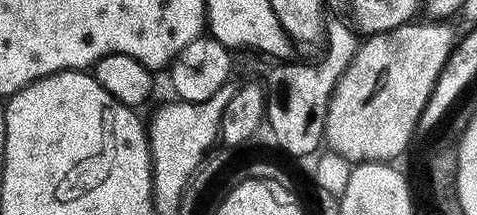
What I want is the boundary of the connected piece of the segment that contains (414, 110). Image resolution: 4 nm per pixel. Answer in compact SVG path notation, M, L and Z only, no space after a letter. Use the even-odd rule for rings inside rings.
M409 22L402 24L396 29L391 29L384 33L374 33L369 35L367 39L361 43L360 48L356 52L353 62L342 74L337 82L336 88L332 92L332 96L328 102L328 113L325 115L325 126L323 143L327 145L331 151L337 152L339 156L349 162L392 162L395 156L400 156L408 148L408 143L412 140L412 135L418 132L420 115L426 106L426 102L430 98L430 94L436 85L436 79L440 77L440 71L444 68L444 63L448 61L448 55L452 53L454 47L454 35L452 36L451 23L448 22L427 22L428 24L418 24L419 22Z

